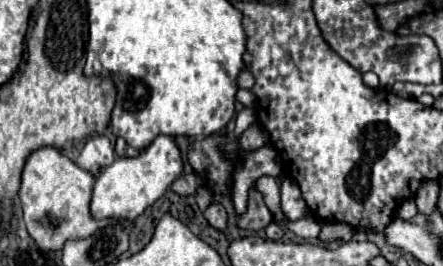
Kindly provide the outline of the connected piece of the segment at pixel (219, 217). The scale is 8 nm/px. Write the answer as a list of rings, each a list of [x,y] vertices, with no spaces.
[[[212,203],[206,211],[204,211],[204,217],[206,221],[218,229],[218,231],[226,231],[228,227],[228,215],[226,215],[226,209],[220,205],[220,203]]]

